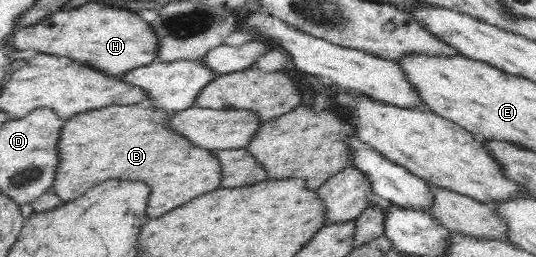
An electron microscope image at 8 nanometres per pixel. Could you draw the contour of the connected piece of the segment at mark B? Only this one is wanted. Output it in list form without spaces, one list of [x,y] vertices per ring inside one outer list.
[[[145,104],[111,105],[65,120],[59,137],[59,165],[50,191],[68,202],[107,179],[127,177],[151,185],[149,217],[161,217],[191,199],[219,188],[221,164],[211,150],[199,148],[165,126],[171,112]]]

